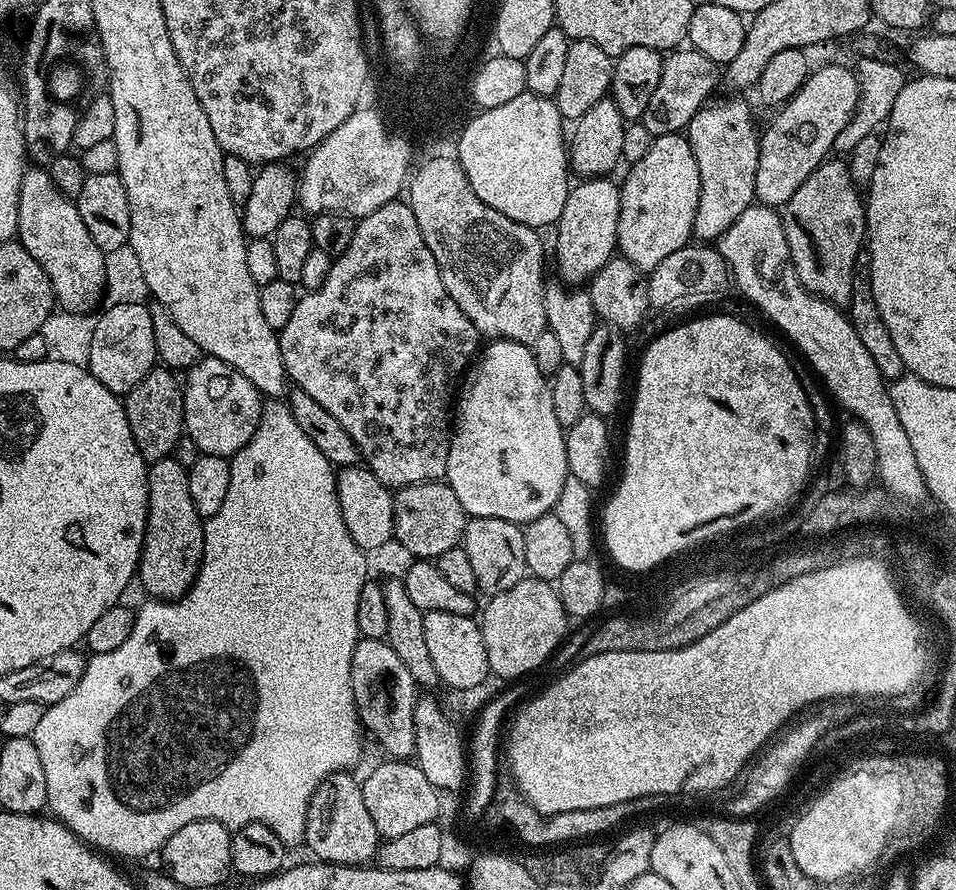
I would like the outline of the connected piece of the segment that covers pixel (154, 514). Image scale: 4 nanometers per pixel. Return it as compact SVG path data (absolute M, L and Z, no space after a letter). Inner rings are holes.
M175 458L153 460L148 464L148 517L144 531L144 545L140 547L140 567L138 584L148 591L149 597L157 600L177 600L186 595L188 587L196 580L200 572L200 559L204 553L204 520L194 510L190 498L188 470Z

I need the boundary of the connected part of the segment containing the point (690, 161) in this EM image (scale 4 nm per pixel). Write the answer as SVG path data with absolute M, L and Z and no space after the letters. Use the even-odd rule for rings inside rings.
M671 132L655 137L650 150L646 150L645 156L638 158L638 162L631 165L627 171L620 184L620 209L614 222L616 247L619 255L634 262L634 266L638 266L641 272L647 274L654 266L658 266L658 262L662 262L662 258L674 254L674 250L689 247L693 239L692 227L700 193L698 162L694 162L694 150L690 150L687 135Z

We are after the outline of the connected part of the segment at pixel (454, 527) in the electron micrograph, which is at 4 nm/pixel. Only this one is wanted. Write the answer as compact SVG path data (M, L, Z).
M431 480L425 484L405 486L393 495L392 501L396 523L394 540L409 552L409 557L432 560L446 554L446 550L461 547L470 517L462 502L458 502L458 494L454 494L447 482Z

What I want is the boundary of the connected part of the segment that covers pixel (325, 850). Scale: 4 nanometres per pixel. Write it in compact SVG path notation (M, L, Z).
M351 771L335 772L316 787L306 810L306 830L303 843L313 852L317 861L326 864L350 864L364 866L377 855L382 843L380 831L366 810L366 798L362 798L362 783L352 777Z

